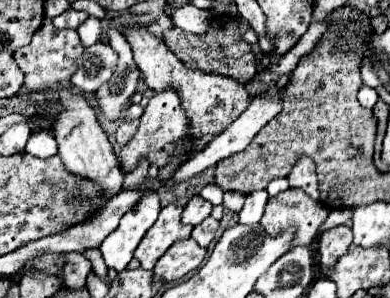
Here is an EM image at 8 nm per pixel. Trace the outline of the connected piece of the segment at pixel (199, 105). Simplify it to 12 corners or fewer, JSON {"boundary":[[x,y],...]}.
{"boundary":[[115,23],[147,87],[175,89],[191,123],[165,181],[251,103],[231,77],[187,69],[143,25]]}

